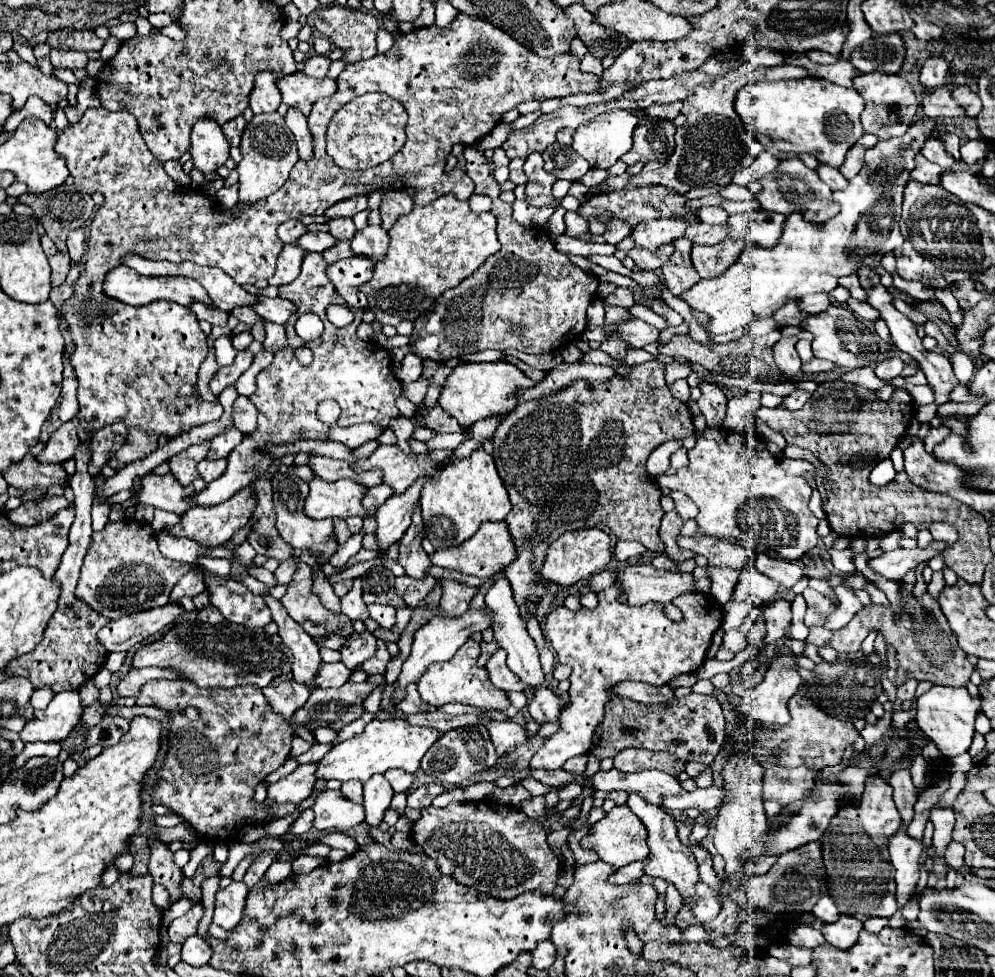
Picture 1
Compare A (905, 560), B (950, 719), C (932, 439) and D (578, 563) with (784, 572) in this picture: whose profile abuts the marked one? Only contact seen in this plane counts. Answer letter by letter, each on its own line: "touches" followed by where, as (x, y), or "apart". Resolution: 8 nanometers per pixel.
A: apart
B: apart
C: apart
D: apart

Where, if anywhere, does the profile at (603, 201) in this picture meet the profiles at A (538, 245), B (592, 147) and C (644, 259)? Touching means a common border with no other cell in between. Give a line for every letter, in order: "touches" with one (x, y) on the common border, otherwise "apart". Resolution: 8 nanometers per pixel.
A: apart
B: apart
C: apart

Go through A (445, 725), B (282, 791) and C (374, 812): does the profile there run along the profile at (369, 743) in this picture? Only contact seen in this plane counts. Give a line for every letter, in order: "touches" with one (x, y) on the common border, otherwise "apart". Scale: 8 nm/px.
A: touches (420, 725)
B: touches (315, 772)
C: touches (373, 776)

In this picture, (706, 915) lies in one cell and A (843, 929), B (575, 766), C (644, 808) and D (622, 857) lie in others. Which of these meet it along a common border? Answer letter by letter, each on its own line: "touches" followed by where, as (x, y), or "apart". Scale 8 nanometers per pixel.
A: apart
B: apart
C: touches (695, 894)
D: apart

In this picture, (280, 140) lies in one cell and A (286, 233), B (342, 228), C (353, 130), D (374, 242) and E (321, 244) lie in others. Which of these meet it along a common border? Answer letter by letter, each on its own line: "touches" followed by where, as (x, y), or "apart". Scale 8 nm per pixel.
A: apart
B: apart
C: apart
D: apart
E: apart

